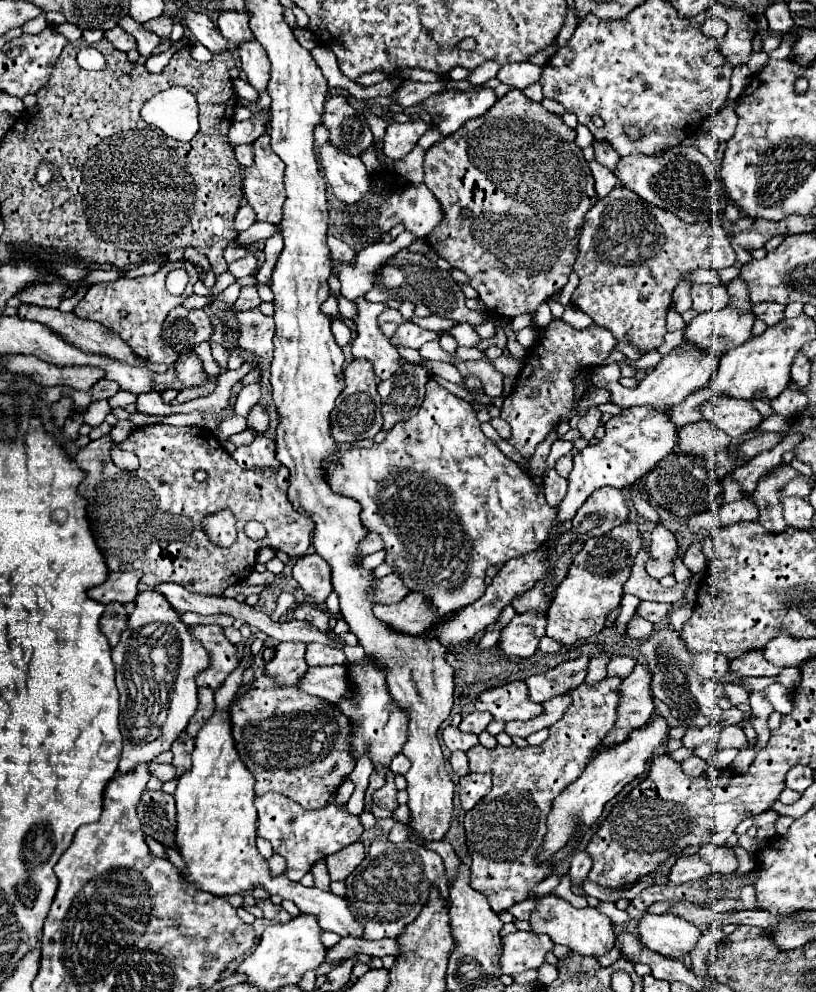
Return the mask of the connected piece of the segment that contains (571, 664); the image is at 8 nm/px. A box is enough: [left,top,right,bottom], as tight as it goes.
[526,658,588,702]

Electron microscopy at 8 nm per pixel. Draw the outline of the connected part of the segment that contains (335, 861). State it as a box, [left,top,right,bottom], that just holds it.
[326,842,364,880]

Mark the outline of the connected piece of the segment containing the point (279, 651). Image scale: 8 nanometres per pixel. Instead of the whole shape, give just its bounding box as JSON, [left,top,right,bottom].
[266,642,308,686]

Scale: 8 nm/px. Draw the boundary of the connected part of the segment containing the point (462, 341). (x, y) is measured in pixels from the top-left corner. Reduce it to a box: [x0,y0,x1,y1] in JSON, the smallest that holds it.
[448,322,482,346]

